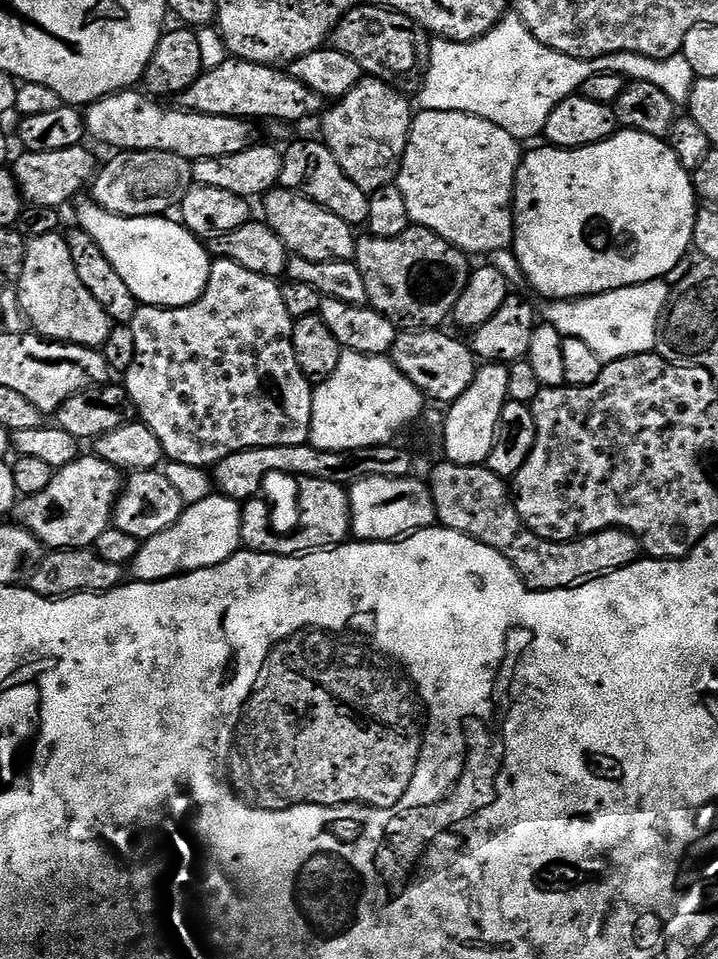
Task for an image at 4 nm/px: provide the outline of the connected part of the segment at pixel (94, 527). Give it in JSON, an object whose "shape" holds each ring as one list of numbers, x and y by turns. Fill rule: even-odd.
{"shape":[[81,454,74,462,55,469,50,478,50,484,44,490,33,496,23,497,14,508,14,516,21,528,28,529,40,539,45,549,92,548,98,534,102,534,102,530,106,530,113,523,116,500,121,491,122,473,119,468,110,466,110,462,94,454,88,454,88,456]]}

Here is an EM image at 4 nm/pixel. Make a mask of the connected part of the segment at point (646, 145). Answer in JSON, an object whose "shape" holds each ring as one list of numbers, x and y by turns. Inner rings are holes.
{"shape":[[617,131,616,135,585,148,554,148,543,146,533,152,525,151,517,170,514,195,515,241,514,251,520,268,524,271,527,287,532,287,538,295,549,300,581,300,583,296,597,296,610,290,618,290,635,284,645,284,651,280,664,280,679,266,693,247,692,235,698,211,696,191,692,185,691,175,684,169,682,162,674,154,672,145,661,137,630,132]]}

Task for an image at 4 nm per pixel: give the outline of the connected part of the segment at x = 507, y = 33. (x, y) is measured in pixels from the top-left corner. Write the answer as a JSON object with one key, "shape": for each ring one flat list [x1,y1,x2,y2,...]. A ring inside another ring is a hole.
{"shape":[[505,14,482,38,458,42,436,38,428,49,428,63,422,72,419,107,426,111,461,111,502,127,519,142,543,137,550,110,583,89,586,78,613,72,629,81,645,80,658,86,677,106,687,105,698,77,683,54,670,58,646,58,633,52,619,52,597,60,570,58,534,38,515,14]]}

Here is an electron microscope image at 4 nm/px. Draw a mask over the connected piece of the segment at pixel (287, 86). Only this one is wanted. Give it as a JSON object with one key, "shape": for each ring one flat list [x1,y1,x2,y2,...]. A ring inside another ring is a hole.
{"shape":[[229,58,222,66,209,68,178,98,179,107,198,114,236,116,240,120,257,122,283,122,295,126,299,120,319,117,325,111,326,101,314,90,298,82,283,67,255,64,249,60]]}

